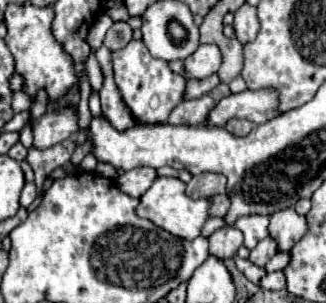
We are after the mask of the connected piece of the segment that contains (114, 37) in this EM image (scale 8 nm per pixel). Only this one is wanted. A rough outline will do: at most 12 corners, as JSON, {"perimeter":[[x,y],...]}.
{"perimeter":[[117,21],[108,29],[104,45],[110,51],[132,41],[132,27]]}

